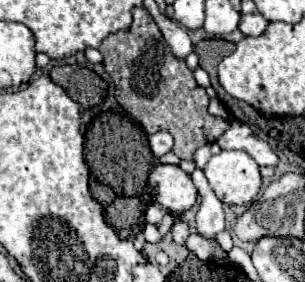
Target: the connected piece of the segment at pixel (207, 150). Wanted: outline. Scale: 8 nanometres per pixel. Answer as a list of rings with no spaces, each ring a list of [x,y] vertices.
[[[212,142],[212,145],[207,144],[199,148],[193,157],[196,167],[204,169],[213,153],[217,151],[221,151],[221,148],[218,146],[217,142]]]

